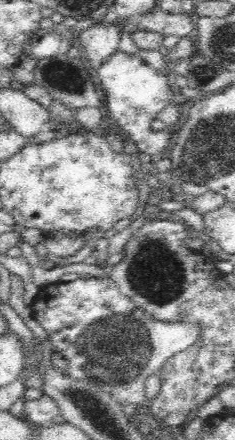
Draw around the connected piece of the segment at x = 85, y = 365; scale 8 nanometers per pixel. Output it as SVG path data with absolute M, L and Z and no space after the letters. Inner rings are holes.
M109 276L93 277L89 280L79 278L74 282L59 282L40 290L38 297L31 304L30 323L41 326L47 333L52 350L59 352L67 361L67 373L74 380L87 383L111 395L121 406L133 404L144 410L147 403L145 383L152 375L158 375L161 368L169 363L179 351L187 351L195 344L199 327L191 323L161 322L144 314L129 299L123 297L118 287Z

